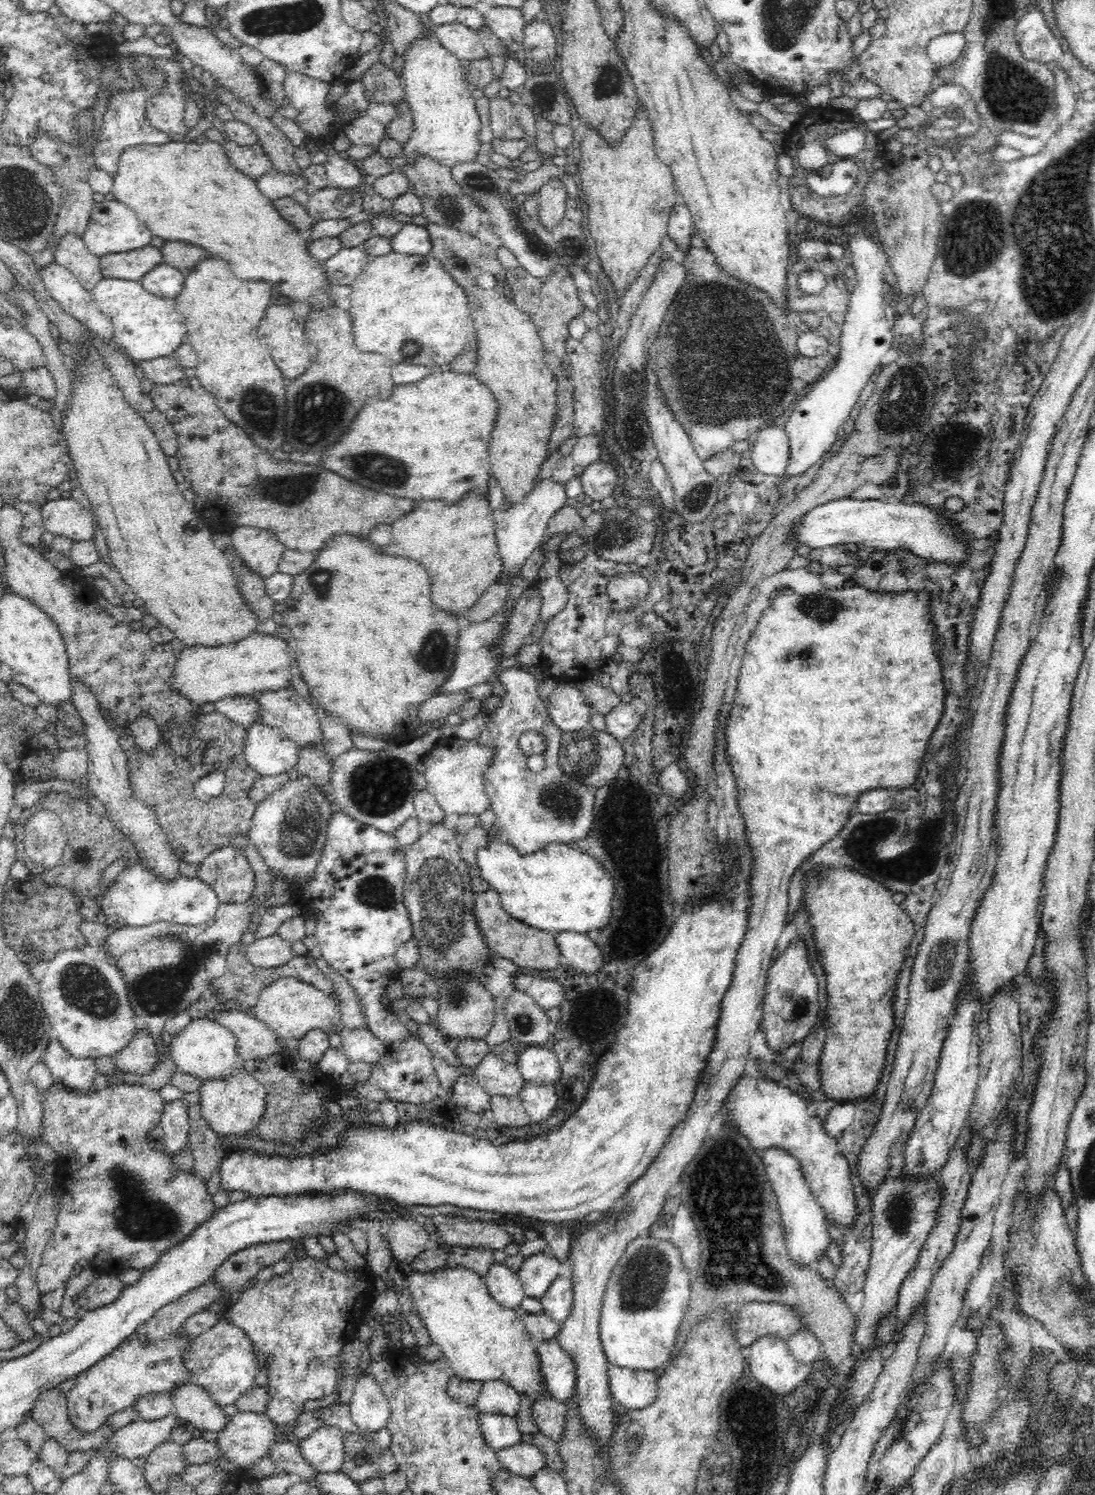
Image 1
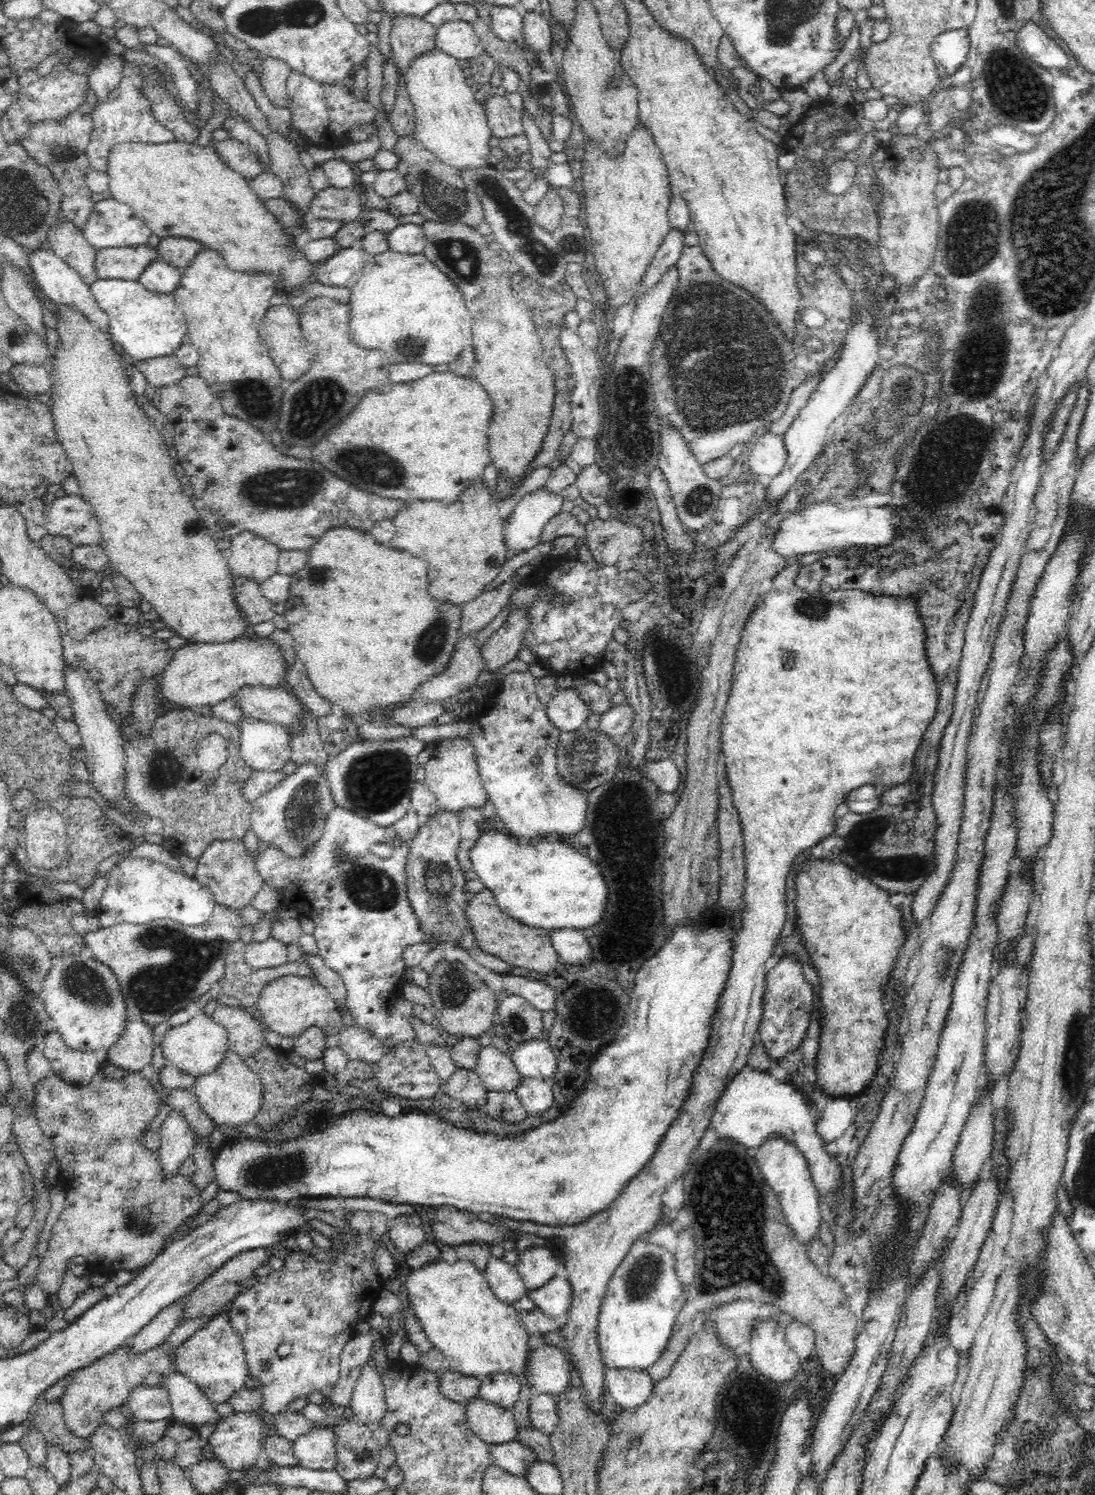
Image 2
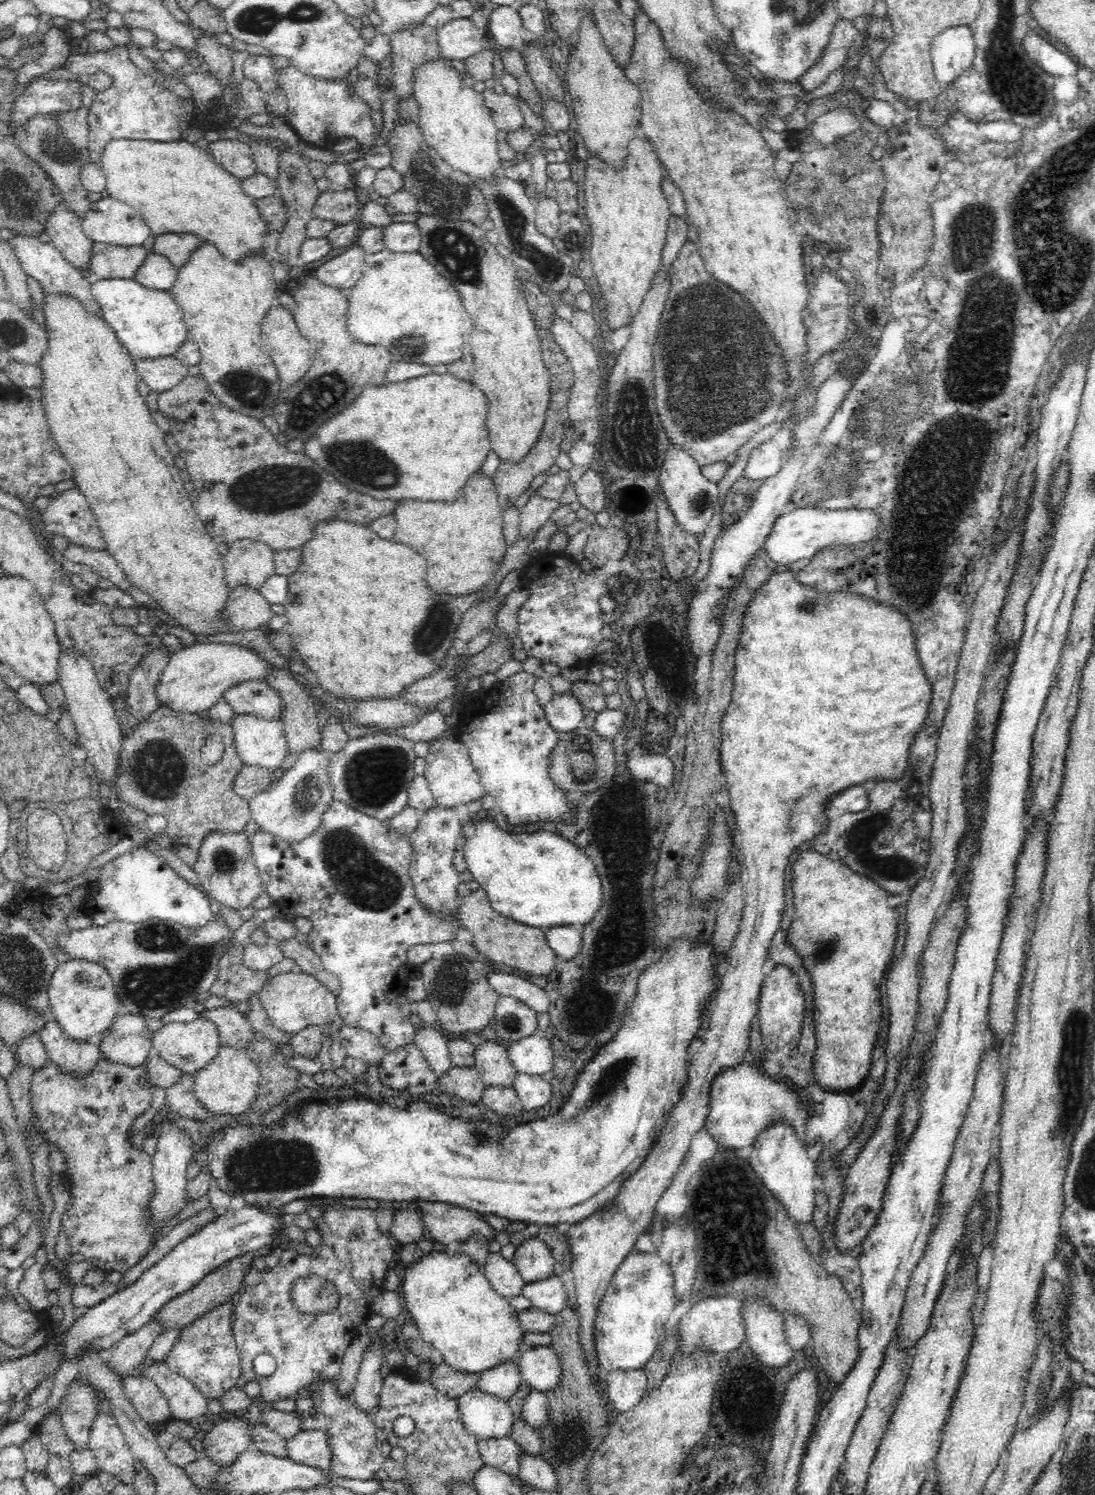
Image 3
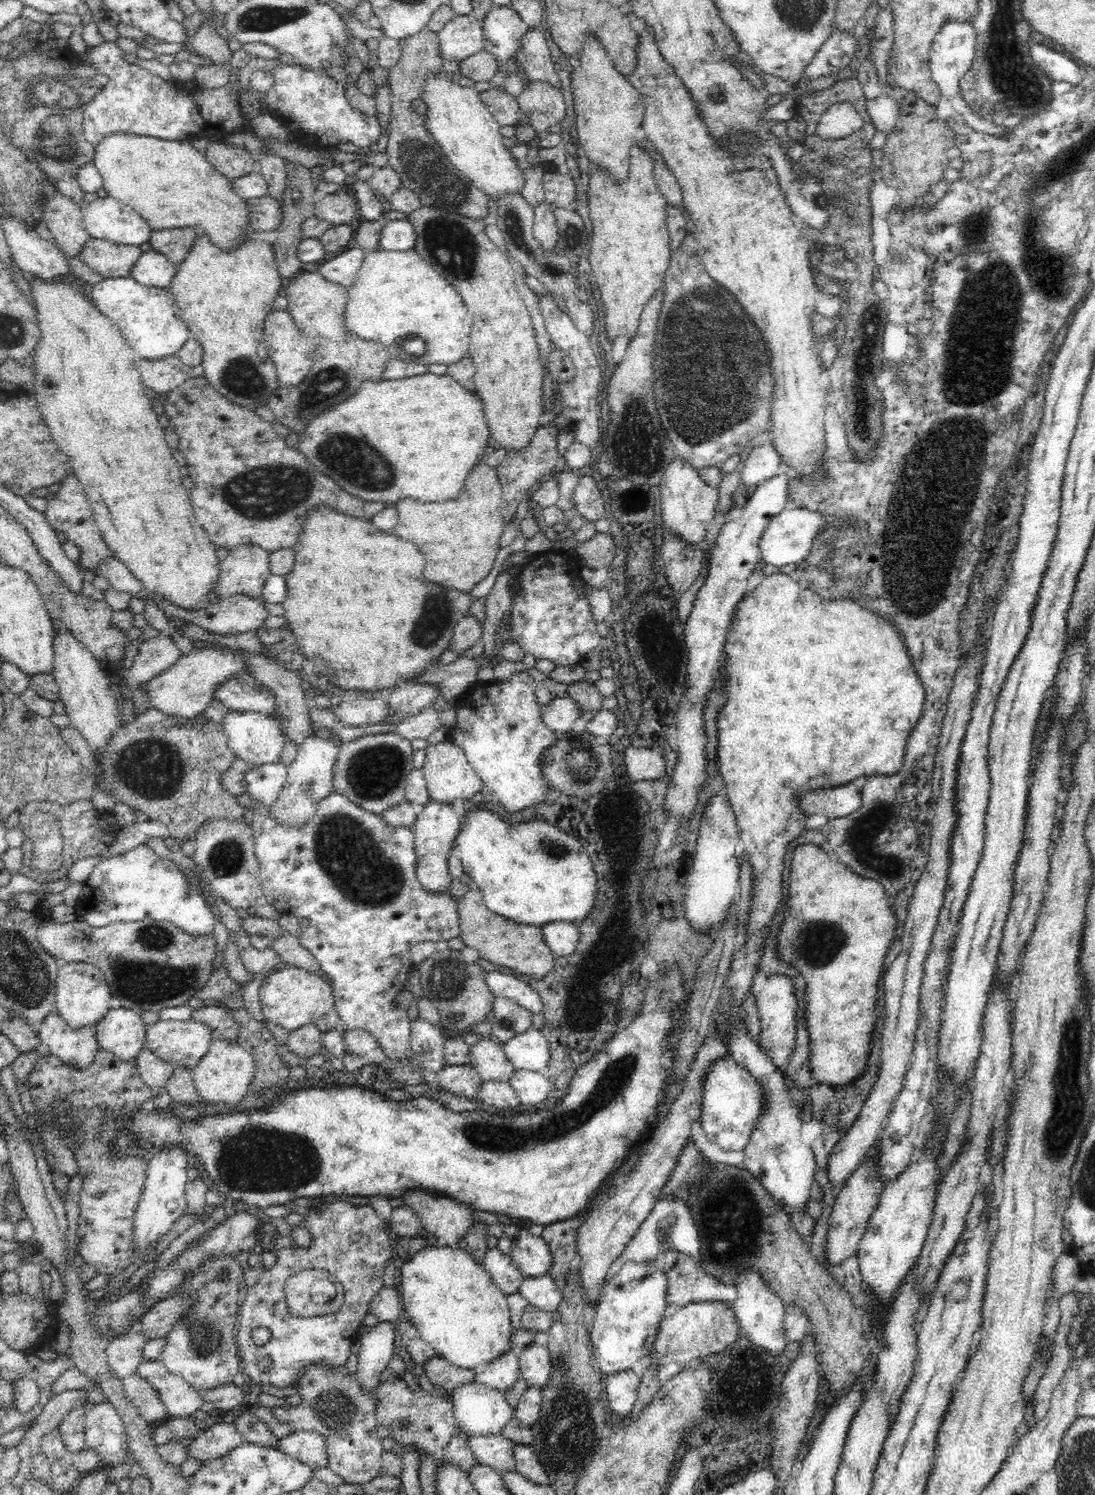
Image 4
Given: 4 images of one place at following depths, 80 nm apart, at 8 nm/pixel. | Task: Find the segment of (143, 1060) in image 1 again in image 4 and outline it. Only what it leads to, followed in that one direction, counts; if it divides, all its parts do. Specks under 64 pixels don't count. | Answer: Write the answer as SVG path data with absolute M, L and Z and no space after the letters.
M112 1006L97 1022L95 1036L99 1048L114 1053L124 1061L135 1062L135 1056L145 1047L146 1029L141 1012Z

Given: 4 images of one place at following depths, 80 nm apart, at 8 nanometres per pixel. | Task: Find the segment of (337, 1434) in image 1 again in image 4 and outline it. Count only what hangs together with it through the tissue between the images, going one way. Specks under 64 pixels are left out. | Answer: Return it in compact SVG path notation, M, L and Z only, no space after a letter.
M294 1431L279 1440L277 1449L312 1469L328 1464L325 1438L314 1431Z

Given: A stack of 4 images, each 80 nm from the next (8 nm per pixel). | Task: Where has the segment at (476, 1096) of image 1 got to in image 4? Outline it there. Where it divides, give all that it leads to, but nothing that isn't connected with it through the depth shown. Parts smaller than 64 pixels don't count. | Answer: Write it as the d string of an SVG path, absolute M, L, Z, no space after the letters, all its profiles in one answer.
M471 1064L460 1066L444 1065L437 1073L440 1087L454 1094L473 1099L480 1090L483 1080Z

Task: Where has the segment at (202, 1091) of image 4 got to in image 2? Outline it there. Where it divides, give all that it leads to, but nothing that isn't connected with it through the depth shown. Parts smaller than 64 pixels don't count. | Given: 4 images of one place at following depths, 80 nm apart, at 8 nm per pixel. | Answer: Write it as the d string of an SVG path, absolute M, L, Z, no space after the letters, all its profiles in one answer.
M232 1051L225 1054L224 1060L211 1072L197 1077L192 1088L193 1095L202 1110L212 1121L226 1126L240 1126L254 1122L262 1102L263 1084L261 1078L246 1065L244 1059Z

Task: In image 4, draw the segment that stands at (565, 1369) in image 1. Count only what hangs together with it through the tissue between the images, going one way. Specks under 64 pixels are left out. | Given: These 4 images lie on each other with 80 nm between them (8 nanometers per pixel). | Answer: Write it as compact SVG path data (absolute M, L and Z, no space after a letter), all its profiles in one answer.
M530 1343L522 1350L519 1357L519 1376L524 1378L529 1387L543 1388L552 1372L552 1359L546 1346Z

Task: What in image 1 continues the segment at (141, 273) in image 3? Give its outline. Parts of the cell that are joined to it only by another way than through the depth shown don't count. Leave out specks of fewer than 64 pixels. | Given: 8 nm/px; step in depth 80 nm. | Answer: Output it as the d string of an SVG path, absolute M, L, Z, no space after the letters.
M163 263L149 270L140 283L149 294L175 300L184 290L185 278L181 270Z

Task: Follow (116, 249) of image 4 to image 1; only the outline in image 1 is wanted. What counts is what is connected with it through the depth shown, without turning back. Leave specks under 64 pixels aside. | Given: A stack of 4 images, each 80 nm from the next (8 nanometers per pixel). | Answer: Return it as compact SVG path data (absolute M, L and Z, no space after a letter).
M154 246L124 254L106 254L100 258L100 273L104 278L118 278L140 282L149 270L164 263L162 252Z

